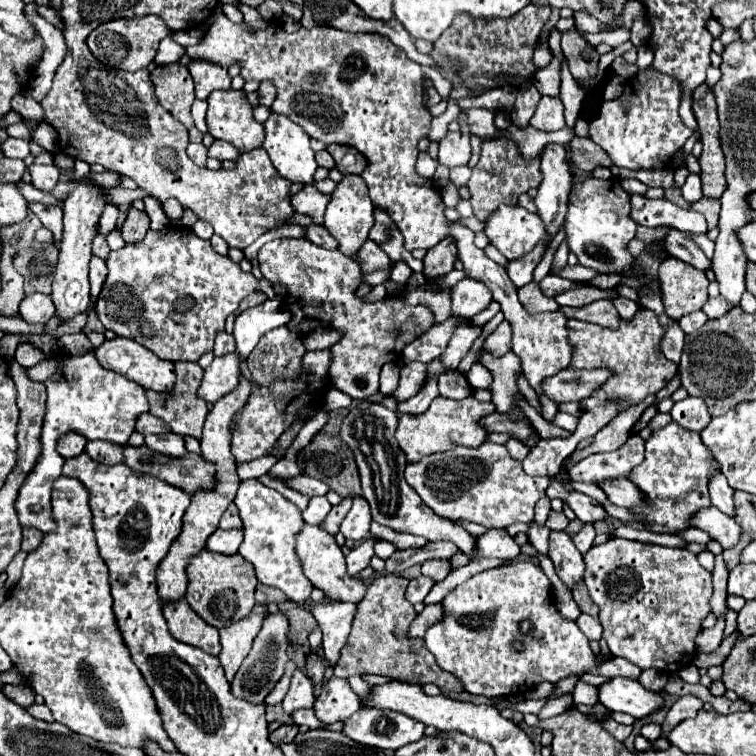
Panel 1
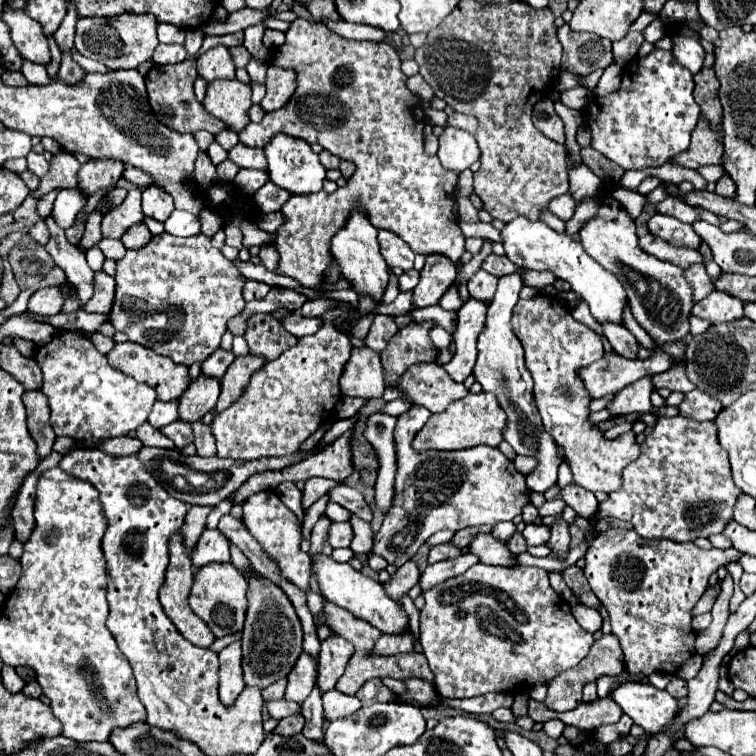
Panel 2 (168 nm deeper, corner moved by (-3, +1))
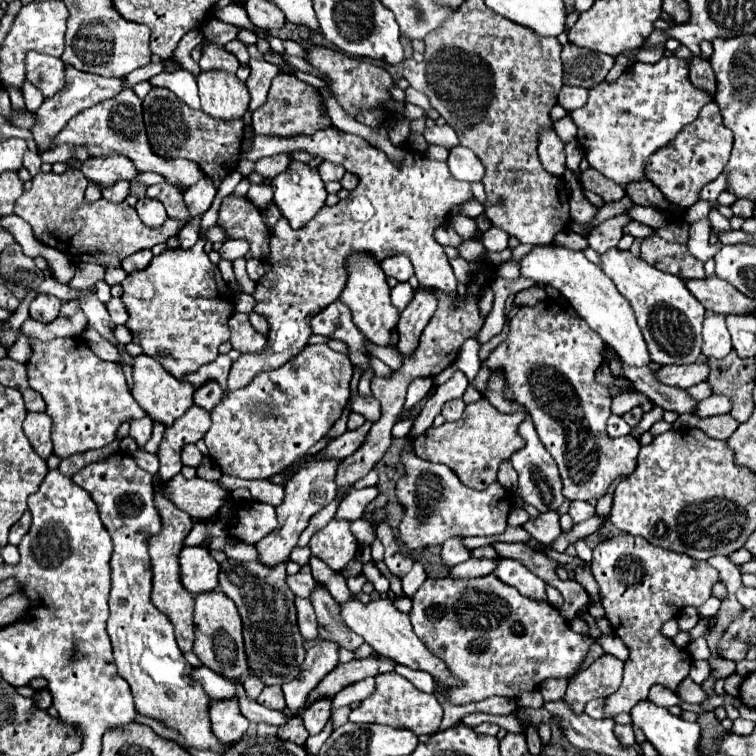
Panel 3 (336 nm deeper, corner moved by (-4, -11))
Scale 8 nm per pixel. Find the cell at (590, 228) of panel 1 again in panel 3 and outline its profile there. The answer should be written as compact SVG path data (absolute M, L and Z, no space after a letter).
M618 246L608 248L600 254L600 268L616 284L622 296L634 308L638 326L648 344L648 352L658 364L692 364L700 358L702 346L702 322L706 308L692 296L686 282L680 276L660 272L648 262L634 256L630 250L620 250Z

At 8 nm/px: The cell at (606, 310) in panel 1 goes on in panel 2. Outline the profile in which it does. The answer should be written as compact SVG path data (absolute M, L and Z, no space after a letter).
M603 324L603 330L605 330L605 336L607 336L609 344L613 346L613 350L619 356L631 358L631 360L637 358L639 344L637 344L635 336L627 328L621 328L619 324Z

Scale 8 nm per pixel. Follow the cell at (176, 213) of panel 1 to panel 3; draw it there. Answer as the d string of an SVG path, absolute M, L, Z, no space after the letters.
M152 198L138 200L136 212L138 212L140 220L150 228L160 228L168 220L168 214L166 214L164 206L158 200L152 200Z

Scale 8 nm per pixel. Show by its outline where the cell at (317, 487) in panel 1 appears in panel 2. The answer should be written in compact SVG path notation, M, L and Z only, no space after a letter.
M337 484L333 490L329 490L331 494L331 502L341 504L343 508L347 508L351 514L359 516L365 522L371 522L373 518L373 510L369 508L369 504L363 500L361 492L355 492L353 488L347 488L345 484Z

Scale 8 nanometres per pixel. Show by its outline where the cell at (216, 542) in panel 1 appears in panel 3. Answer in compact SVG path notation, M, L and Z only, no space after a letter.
M188 546L180 554L180 576L184 578L184 588L194 596L200 592L218 588L220 564L212 558L206 546Z

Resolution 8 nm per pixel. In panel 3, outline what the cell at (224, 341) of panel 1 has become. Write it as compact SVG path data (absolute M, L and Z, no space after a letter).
M208 380L194 392L194 402L200 404L202 408L212 410L222 400L222 394L224 394L224 390L214 380Z

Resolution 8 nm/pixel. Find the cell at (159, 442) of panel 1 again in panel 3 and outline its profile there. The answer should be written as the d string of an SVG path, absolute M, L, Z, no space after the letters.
M146 418L146 420L134 420L130 424L130 436L136 440L138 448L144 448L146 442L150 440L150 436L152 436L152 424L154 422L150 418Z

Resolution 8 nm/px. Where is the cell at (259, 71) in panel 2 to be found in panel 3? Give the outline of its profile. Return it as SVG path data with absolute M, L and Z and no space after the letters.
M239 38L228 42L224 48L226 48L226 50L232 50L232 52L234 52L234 56L240 60L240 64L244 64L244 66L246 66L246 64L250 62L250 56L248 56L248 52L246 52L246 44L244 44L244 42L240 42Z

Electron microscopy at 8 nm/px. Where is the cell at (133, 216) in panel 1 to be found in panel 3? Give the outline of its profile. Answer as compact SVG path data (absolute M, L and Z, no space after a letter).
M140 250L140 252L134 252L132 256L124 258L124 260L122 260L122 268L124 268L126 272L142 270L142 268L146 268L146 266L150 264L150 260L152 260L152 252L150 252L150 250Z

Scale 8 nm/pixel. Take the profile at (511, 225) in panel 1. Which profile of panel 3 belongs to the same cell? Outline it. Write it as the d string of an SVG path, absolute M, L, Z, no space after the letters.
M554 244L534 246L520 260L520 276L556 288L570 302L570 306L580 314L580 318L604 340L604 344L612 346L618 352L622 362L632 366L644 366L650 362L646 342L636 324L634 312L628 306L628 300L618 292L618 288L600 270L600 266L592 264L582 252L568 250Z

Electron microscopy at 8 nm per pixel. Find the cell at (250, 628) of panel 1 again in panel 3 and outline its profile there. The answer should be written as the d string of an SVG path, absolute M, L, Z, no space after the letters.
M216 700L210 708L212 716L212 732L220 742L234 742L248 730L248 720L242 716L238 700Z

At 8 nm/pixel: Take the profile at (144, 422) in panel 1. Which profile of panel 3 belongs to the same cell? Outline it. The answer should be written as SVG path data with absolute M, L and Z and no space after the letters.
M186 444L184 448L182 448L182 462L186 464L186 466L194 466L194 468L198 468L198 464L200 464L200 450L196 448L196 444Z

